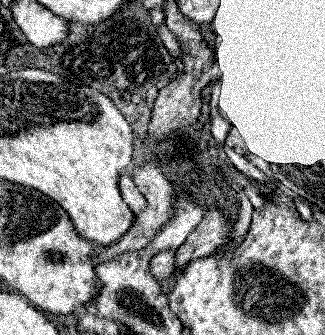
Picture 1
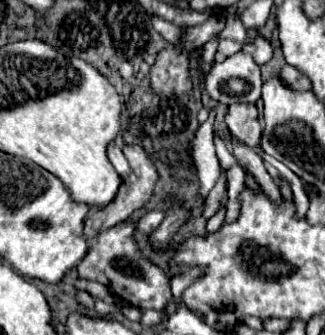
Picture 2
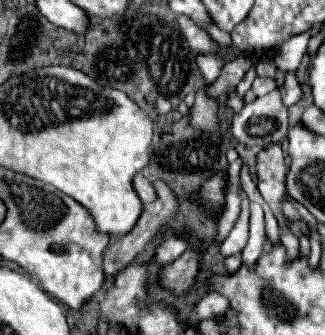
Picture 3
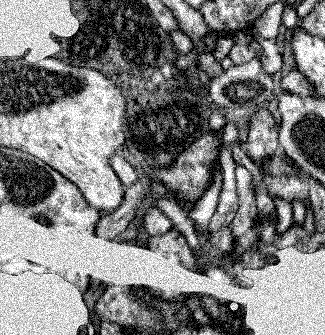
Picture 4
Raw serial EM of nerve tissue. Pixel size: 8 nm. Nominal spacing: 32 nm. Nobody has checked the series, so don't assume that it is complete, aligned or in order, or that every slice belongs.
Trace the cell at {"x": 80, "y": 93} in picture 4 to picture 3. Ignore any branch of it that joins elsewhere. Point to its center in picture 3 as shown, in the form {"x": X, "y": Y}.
{"x": 54, "y": 122}

